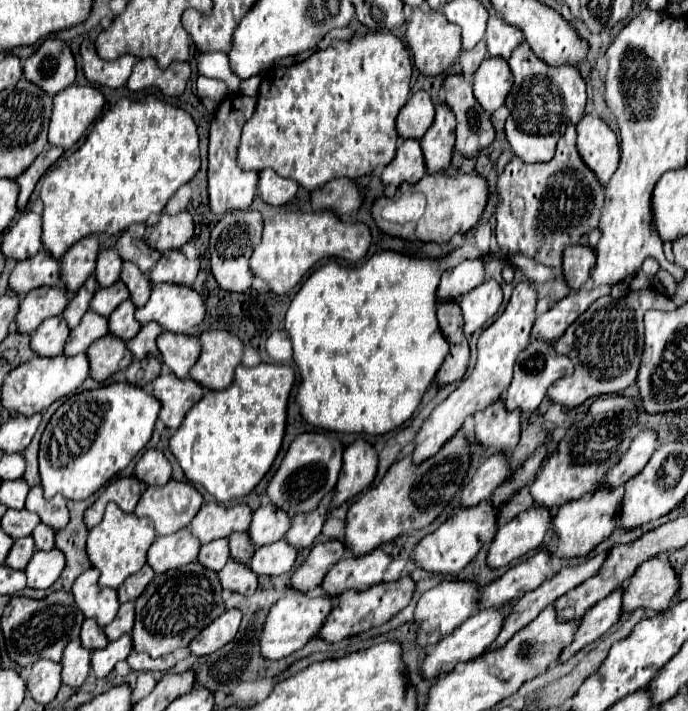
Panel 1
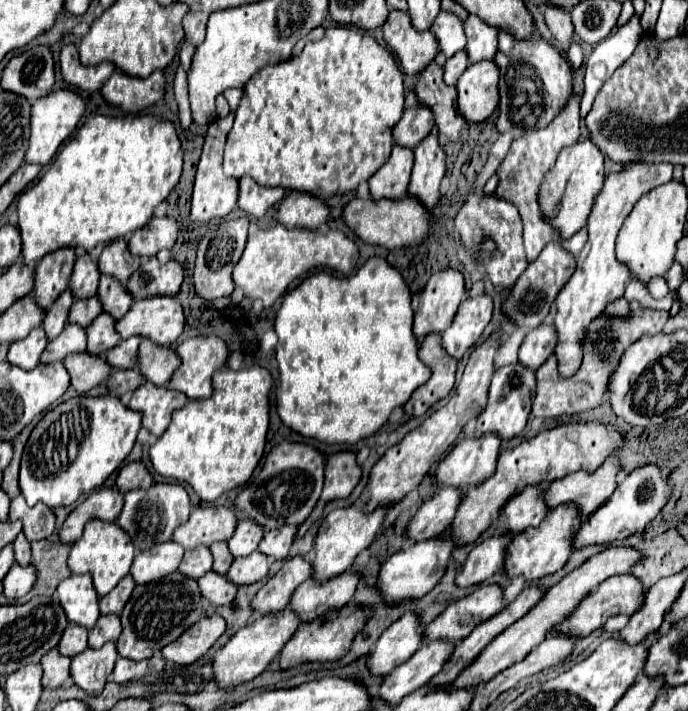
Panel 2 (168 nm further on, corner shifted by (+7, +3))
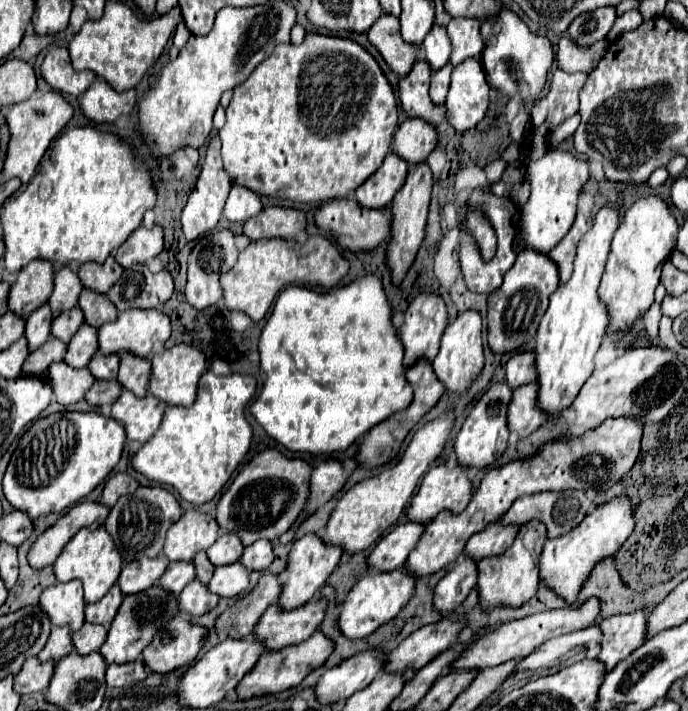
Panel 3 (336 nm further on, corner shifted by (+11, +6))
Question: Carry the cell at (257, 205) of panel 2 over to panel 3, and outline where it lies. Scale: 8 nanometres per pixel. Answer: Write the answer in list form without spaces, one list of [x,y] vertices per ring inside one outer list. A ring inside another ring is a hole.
[[[234,183],[230,197],[224,207],[224,217],[228,221],[246,221],[262,211],[262,197],[248,187],[240,187]]]

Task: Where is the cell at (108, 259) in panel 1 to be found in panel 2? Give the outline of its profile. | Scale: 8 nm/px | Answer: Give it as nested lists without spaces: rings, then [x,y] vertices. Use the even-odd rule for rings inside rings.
[[[84,254],[74,264],[68,288],[76,300],[92,298],[96,294],[98,278],[100,278],[100,272],[96,270],[96,262],[88,254]]]

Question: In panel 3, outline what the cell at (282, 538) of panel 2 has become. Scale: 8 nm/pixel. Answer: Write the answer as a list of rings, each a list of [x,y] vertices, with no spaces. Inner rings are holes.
[[[260,539],[244,549],[240,563],[250,571],[264,571],[274,561],[274,545],[270,539]]]

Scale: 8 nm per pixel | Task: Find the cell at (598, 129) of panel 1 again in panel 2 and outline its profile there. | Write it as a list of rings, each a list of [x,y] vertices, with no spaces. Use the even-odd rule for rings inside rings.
[[[584,140],[574,146],[564,148],[558,154],[554,168],[546,172],[538,188],[538,202],[540,202],[542,218],[560,232],[562,240],[568,240],[586,224],[586,218],[592,210],[594,198],[602,190],[602,184],[604,184],[604,154],[596,150],[592,142]]]

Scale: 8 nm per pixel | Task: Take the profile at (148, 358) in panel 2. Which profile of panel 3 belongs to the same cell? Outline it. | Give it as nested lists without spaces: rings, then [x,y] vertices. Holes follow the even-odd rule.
[[[120,355],[118,381],[134,395],[144,397],[148,393],[148,375],[152,363],[148,359],[136,359],[136,355]]]

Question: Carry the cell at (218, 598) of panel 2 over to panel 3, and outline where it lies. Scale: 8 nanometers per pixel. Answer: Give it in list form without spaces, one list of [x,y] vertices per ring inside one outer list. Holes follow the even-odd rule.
[[[194,579],[180,593],[180,609],[188,611],[194,617],[204,615],[218,605],[218,599],[220,597],[212,595],[212,591],[208,591],[204,583],[196,583],[196,579]]]

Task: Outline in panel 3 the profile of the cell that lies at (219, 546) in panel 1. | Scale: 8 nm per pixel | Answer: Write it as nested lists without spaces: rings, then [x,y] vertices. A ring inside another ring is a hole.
[[[192,561],[188,563],[170,563],[166,573],[160,579],[160,585],[172,593],[180,593],[184,585],[196,579],[196,571],[192,571]]]

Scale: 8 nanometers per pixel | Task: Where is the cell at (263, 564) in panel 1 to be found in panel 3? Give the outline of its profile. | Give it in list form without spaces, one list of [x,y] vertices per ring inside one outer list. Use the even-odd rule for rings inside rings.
[[[230,563],[228,567],[216,567],[208,589],[220,597],[236,597],[248,589],[250,571],[244,571],[240,563]]]

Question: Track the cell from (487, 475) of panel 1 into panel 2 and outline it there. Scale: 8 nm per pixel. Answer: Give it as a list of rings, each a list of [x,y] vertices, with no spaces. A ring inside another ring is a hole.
[[[456,488],[438,490],[434,498],[424,502],[420,510],[414,514],[414,518],[404,530],[404,536],[408,536],[408,540],[412,542],[422,542],[440,534],[444,528],[450,526],[460,498],[462,492]]]

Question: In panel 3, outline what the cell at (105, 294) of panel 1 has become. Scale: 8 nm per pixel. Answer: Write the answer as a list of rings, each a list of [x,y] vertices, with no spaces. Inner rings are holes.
[[[74,307],[70,311],[64,311],[64,315],[58,315],[52,323],[52,335],[62,339],[62,341],[70,341],[72,335],[78,331],[78,327],[84,323],[84,315],[80,315],[80,307]]]

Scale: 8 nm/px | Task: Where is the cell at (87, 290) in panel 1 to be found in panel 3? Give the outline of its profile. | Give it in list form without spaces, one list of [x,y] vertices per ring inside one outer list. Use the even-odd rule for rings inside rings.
[[[42,305],[26,319],[26,339],[30,351],[44,345],[44,341],[50,337],[50,325],[52,325],[52,311],[48,311],[48,305]]]

